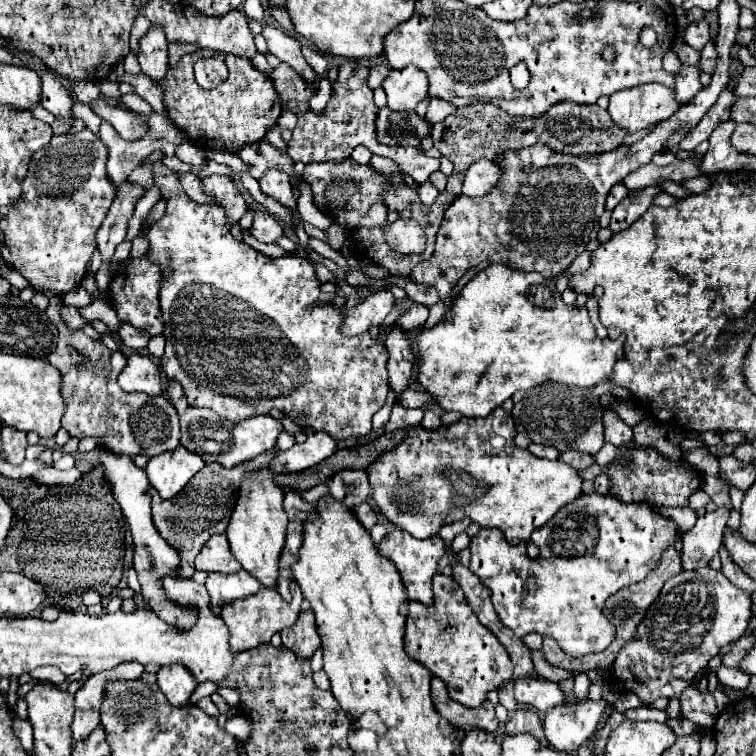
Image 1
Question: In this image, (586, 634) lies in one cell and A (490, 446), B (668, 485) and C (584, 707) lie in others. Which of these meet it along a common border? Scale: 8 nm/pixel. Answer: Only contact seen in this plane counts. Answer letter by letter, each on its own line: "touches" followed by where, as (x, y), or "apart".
A: touches (553, 516)
B: touches (630, 503)
C: apart

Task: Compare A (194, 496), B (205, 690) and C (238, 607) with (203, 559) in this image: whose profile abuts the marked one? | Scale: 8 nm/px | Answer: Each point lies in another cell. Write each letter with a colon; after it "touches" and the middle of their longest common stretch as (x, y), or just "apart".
A: touches (203, 547)
B: apart
C: apart

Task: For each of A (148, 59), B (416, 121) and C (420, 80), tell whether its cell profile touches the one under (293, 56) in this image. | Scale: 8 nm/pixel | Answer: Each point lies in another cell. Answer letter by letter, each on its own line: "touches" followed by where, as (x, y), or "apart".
A: apart
B: apart
C: apart

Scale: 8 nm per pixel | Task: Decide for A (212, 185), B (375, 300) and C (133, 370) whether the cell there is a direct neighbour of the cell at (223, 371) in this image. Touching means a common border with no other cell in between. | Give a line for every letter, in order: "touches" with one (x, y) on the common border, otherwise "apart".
A: touches (224, 213)
B: touches (346, 334)
C: touches (160, 369)

